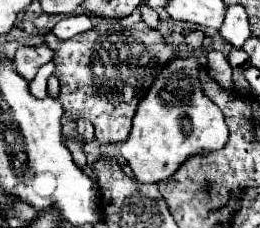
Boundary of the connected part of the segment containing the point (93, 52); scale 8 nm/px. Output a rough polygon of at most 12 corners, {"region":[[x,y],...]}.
{"region":[[142,21],[50,33],[64,117],[126,141],[178,51]]}

